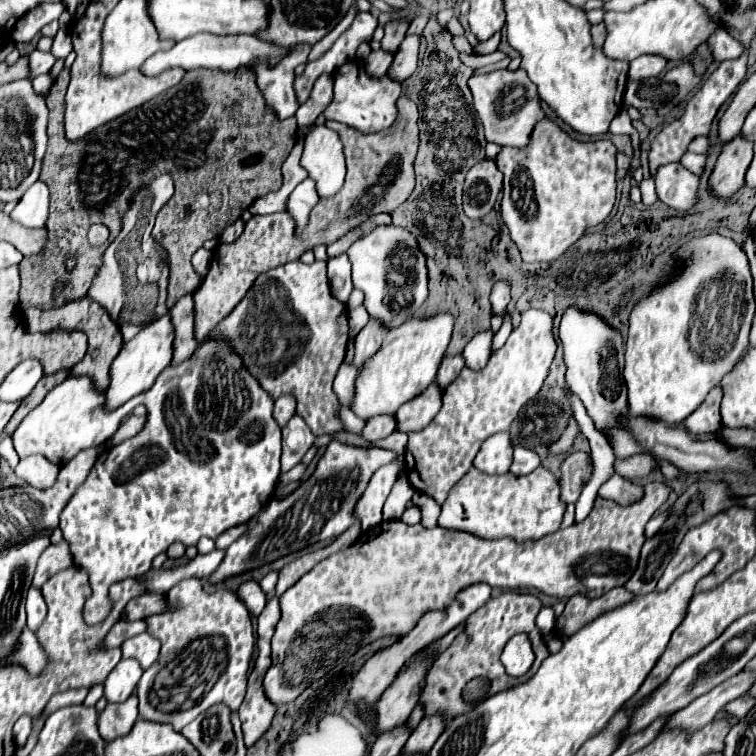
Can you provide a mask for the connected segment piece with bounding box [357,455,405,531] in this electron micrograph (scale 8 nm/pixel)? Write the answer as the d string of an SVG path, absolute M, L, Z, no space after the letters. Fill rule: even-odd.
M399 455L397 459L393 459L393 463L379 467L379 471L371 477L363 497L357 503L357 515L361 517L363 531L381 521L383 503L395 483L395 477L399 475L399 471L403 471L403 467L405 467L405 455Z

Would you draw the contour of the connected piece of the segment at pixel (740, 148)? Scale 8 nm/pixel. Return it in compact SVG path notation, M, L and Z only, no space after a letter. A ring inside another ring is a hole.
M741 135L729 141L723 147L721 155L717 157L715 169L709 177L709 191L719 199L737 193L743 187L743 177L751 159L753 159L753 147L749 147L749 143L741 139Z

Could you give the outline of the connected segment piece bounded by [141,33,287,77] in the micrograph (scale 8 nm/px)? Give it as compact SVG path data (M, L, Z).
M199 33L193 37L187 37L183 41L177 41L169 51L159 51L151 55L143 67L141 73L147 77L157 77L161 71L167 71L169 67L183 67L183 69L199 69L199 67L211 67L211 69L223 69L233 71L237 67L251 67L255 61L269 61L275 65L287 49L281 49L277 45L265 43L253 35L213 35L213 33Z

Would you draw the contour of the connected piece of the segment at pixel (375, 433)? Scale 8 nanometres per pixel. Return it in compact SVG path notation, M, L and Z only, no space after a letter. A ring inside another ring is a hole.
M379 415L379 417L373 417L367 421L365 429L361 431L361 437L367 443L377 443L377 441L389 437L393 431L395 431L395 417Z

